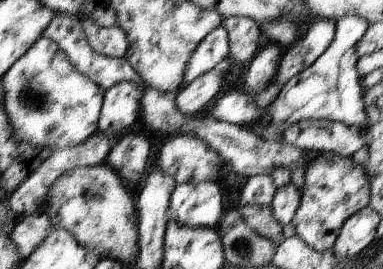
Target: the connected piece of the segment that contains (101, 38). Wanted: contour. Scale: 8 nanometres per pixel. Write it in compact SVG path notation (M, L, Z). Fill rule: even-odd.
M90 17L81 19L85 36L94 51L110 56L124 58L129 50L127 34L120 26L98 27Z

